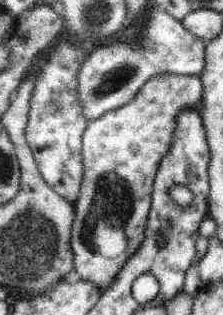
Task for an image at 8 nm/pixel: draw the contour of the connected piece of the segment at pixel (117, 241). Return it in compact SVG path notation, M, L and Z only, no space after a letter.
M158 73L122 108L108 112L87 124L82 136L84 176L80 194L74 205L75 217L70 234L70 249L74 252L74 268L81 279L102 289L110 286L122 266L132 258L142 244L146 220L151 208L151 194L159 162L168 154L179 115L183 111L201 112L202 79L199 75Z

